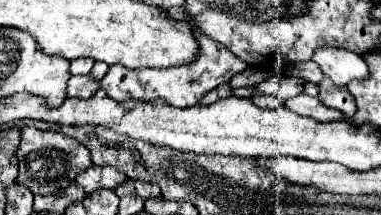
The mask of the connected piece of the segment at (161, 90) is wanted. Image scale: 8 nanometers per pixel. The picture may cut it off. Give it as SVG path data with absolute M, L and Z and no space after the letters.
M194 28L196 36L198 36L198 44L202 48L202 54L198 56L198 60L194 64L190 64L190 68L138 68L138 70L130 70L130 68L122 68L122 66L114 66L106 72L106 76L100 80L100 86L106 90L106 94L112 100L168 100L168 104L176 106L176 108L188 108L188 106L196 106L204 94L208 94L210 90L218 88L220 84L228 82L234 74L246 70L246 62L238 60L238 56L234 56L232 52L226 52L226 48L222 48L222 44L214 44L214 40L210 40L208 36L202 36L198 32L198 28Z

